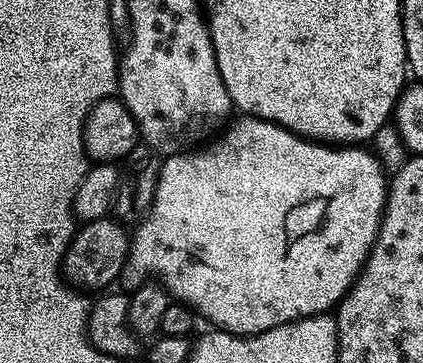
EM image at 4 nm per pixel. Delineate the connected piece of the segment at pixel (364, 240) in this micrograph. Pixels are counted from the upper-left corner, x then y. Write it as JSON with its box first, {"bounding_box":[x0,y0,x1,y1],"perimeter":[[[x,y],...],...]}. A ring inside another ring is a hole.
{"bounding_box":[126,119,389,336],"perimeter":[[[236,119],[214,142],[198,150],[183,150],[178,154],[168,155],[162,161],[157,173],[153,203],[145,216],[147,221],[133,232],[126,267],[128,273],[143,276],[139,278],[154,278],[178,303],[190,306],[218,331],[232,332],[234,336],[256,336],[265,330],[273,330],[294,320],[321,316],[338,309],[339,303],[350,292],[359,273],[363,271],[371,248],[375,244],[379,225],[383,222],[383,214],[387,207],[389,189],[389,176],[382,162],[374,151],[367,149],[366,152],[366,147],[324,144],[318,140],[309,140],[306,136],[299,136],[296,132],[268,120],[246,119],[239,121]]]}

